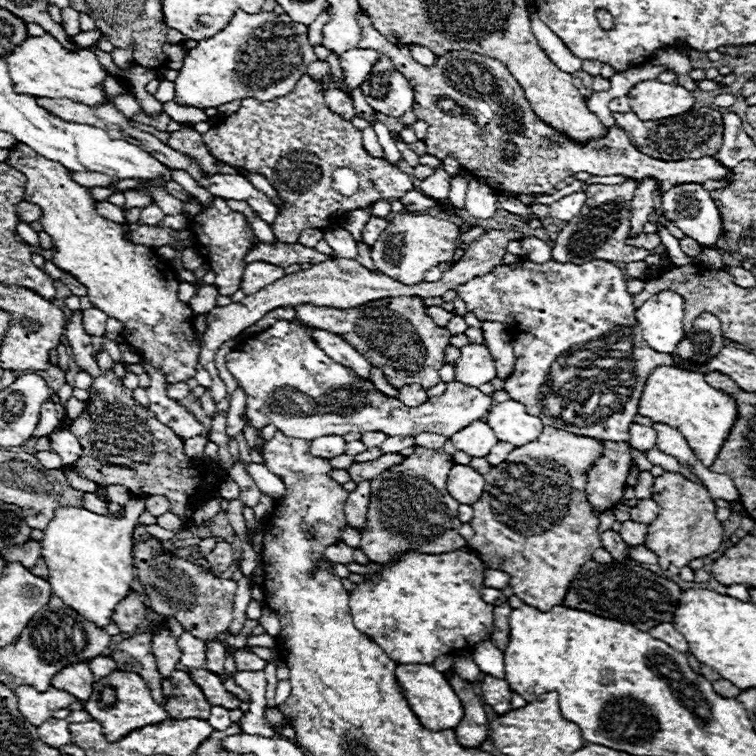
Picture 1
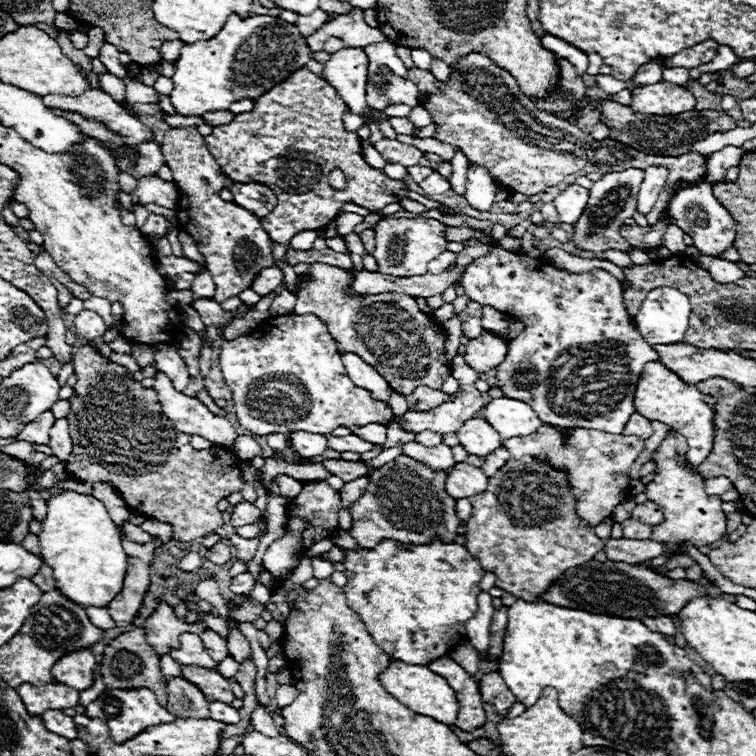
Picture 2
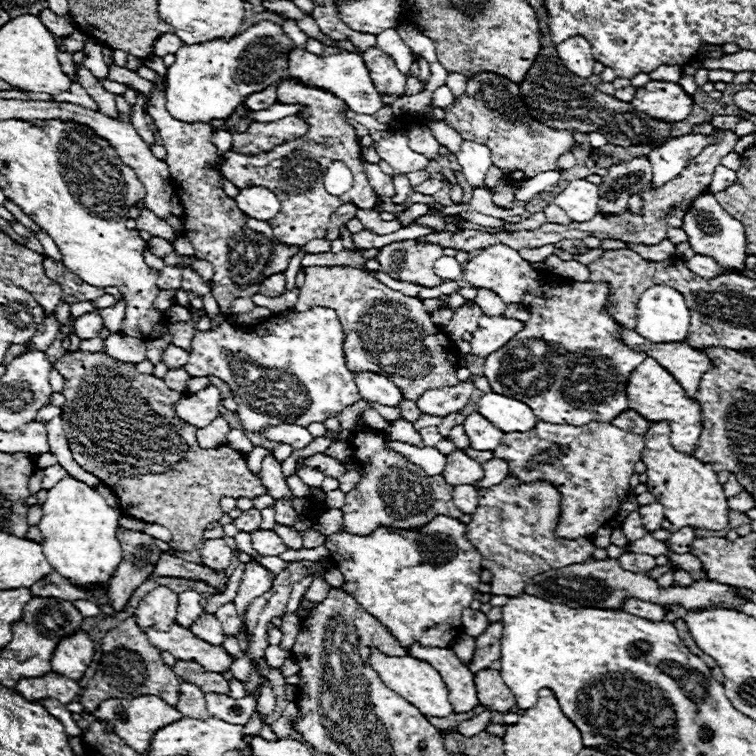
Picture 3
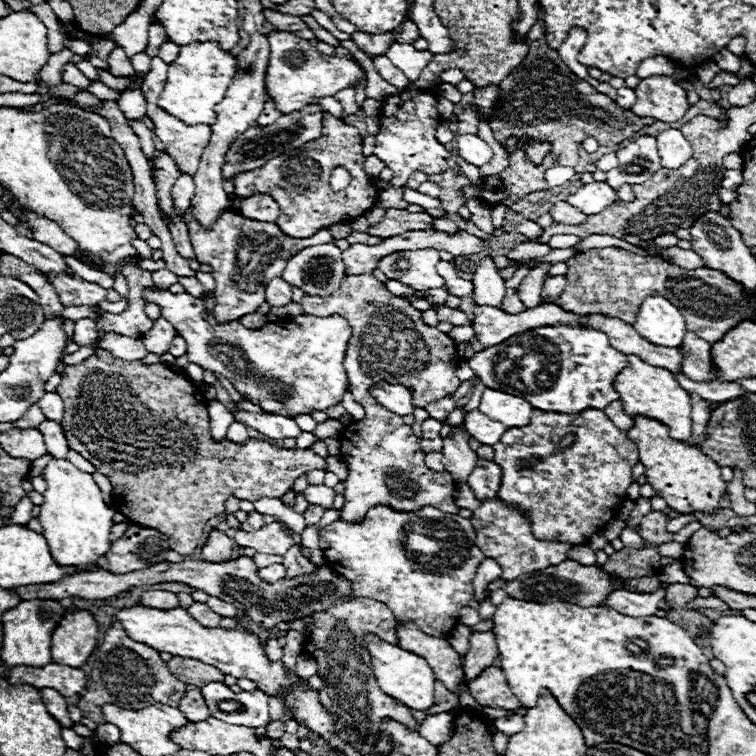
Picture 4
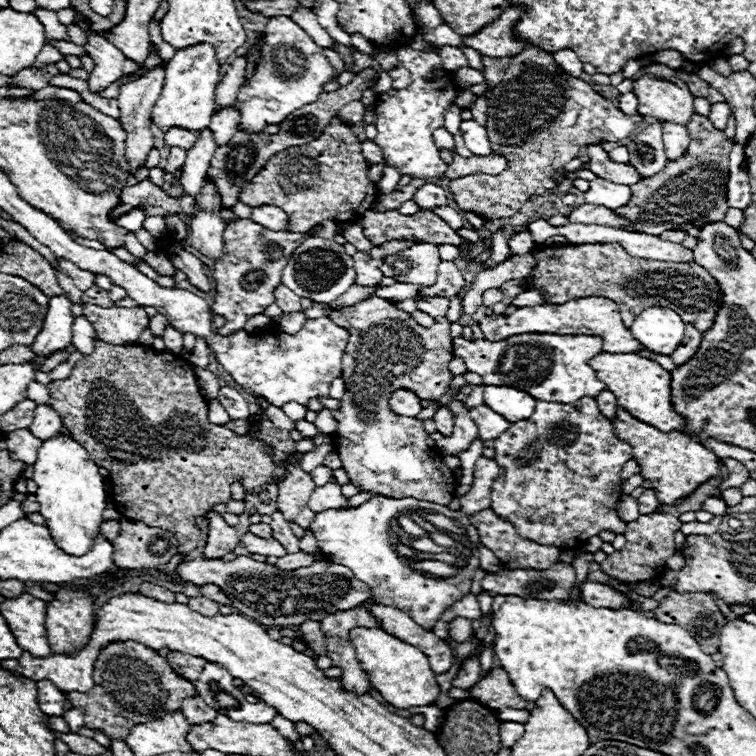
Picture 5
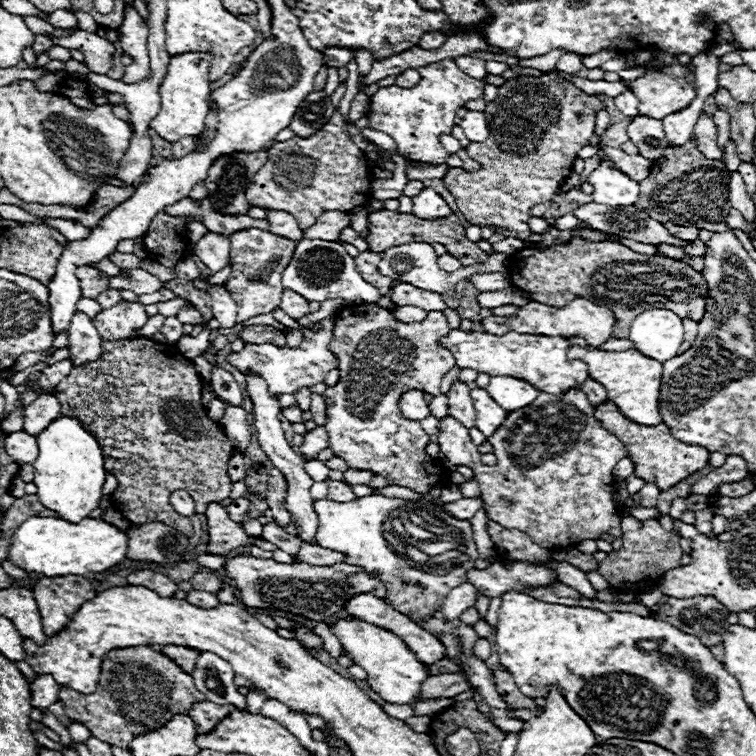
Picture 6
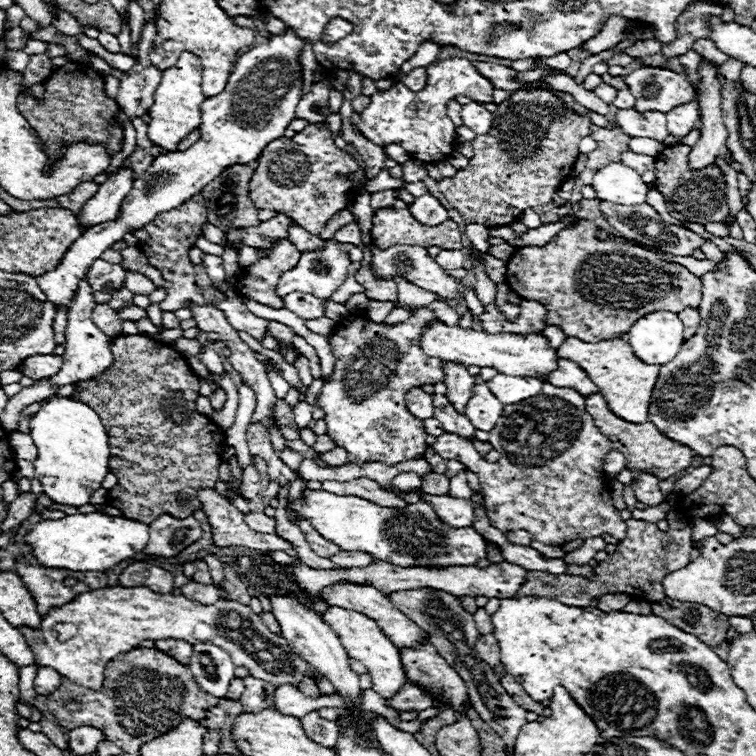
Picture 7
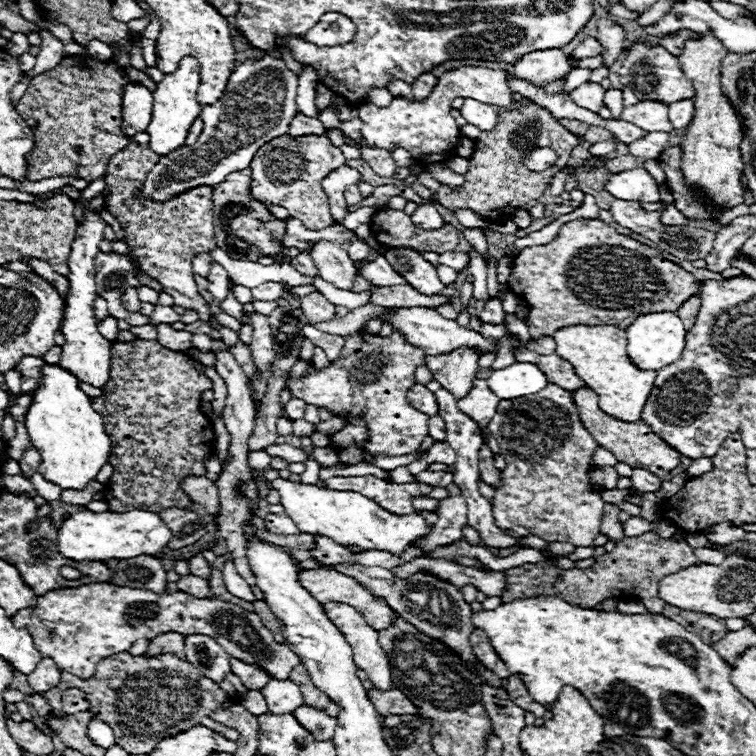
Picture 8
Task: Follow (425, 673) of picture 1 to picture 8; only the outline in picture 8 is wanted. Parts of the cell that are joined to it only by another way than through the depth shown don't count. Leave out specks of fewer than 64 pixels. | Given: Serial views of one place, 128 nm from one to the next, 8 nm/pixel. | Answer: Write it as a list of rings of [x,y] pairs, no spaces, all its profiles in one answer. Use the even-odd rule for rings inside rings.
[[[326,602],[326,604],[322,604],[322,608],[324,608],[326,616],[346,636],[346,642],[352,648],[354,664],[358,668],[366,670],[368,680],[374,682],[374,686],[378,690],[388,690],[392,686],[390,664],[378,644],[376,630],[348,604]]]

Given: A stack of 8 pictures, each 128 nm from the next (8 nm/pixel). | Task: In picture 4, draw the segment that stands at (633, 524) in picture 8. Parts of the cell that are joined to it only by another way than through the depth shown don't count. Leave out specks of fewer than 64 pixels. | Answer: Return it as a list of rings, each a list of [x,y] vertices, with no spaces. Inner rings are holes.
[[[446,396],[442,400],[436,400],[434,404],[428,404],[426,410],[428,410],[428,416],[438,420],[438,422],[444,422],[446,416],[456,408],[456,402],[452,400],[452,396]],[[584,408],[580,414],[534,410],[528,426],[510,428],[510,456],[498,458],[496,462],[502,468],[502,484],[496,498],[528,516],[532,534],[538,540],[580,546],[616,516],[616,508],[632,484],[632,466],[638,462],[638,446],[628,440],[626,432],[616,428],[602,410]],[[624,528],[622,532],[620,532],[620,540],[624,542],[624,546],[626,548],[642,548],[642,538],[638,536],[638,532],[634,530],[634,528]]]

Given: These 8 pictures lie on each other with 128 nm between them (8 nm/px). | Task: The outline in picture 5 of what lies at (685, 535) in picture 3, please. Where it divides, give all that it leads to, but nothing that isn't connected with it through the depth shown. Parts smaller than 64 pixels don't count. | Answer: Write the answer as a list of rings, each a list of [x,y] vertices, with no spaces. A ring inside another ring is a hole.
[[[716,516],[712,522],[682,522],[680,530],[688,536],[688,534],[714,534],[718,532],[718,526],[720,526],[720,518]]]

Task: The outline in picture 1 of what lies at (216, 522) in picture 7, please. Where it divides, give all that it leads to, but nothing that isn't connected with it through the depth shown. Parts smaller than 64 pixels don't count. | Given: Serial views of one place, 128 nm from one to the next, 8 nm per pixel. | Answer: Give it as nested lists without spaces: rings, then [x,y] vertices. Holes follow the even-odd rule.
[[[218,542],[216,548],[206,556],[208,564],[214,572],[224,572],[234,562],[234,548],[228,542]]]

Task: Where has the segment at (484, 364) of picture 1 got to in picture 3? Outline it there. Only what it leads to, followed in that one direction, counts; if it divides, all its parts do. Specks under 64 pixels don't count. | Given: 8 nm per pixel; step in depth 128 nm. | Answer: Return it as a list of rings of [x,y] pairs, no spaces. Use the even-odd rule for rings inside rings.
[[[482,314],[478,320],[478,328],[474,332],[474,338],[470,340],[472,344],[472,354],[486,358],[490,352],[502,348],[514,334],[518,334],[524,328],[526,322],[506,318],[506,316],[486,316]]]

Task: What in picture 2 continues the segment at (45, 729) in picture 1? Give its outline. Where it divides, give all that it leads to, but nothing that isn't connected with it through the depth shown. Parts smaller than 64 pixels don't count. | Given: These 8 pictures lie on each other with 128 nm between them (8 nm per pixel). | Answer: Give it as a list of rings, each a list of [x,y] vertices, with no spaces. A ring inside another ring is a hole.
[[[46,710],[42,714],[42,720],[44,720],[46,728],[50,728],[50,732],[58,732],[60,736],[66,736],[68,740],[78,738],[74,720],[70,716],[64,716],[60,710]]]

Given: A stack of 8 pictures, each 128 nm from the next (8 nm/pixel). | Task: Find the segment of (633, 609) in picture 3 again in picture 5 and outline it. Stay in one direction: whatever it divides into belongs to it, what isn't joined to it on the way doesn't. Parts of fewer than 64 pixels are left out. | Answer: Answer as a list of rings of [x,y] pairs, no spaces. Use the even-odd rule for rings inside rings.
[[[582,582],[582,596],[584,596],[584,602],[586,604],[594,604],[594,608],[622,608],[628,598],[604,584],[598,584],[598,582]]]

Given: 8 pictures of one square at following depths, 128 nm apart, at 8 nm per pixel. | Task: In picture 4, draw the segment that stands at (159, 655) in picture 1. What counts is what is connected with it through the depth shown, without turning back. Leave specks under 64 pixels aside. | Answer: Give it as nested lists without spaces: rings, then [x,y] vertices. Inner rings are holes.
[[[148,590],[148,592],[142,594],[140,602],[150,606],[150,608],[162,608],[162,610],[170,610],[170,608],[180,606],[176,594],[174,592],[166,592],[166,590]]]

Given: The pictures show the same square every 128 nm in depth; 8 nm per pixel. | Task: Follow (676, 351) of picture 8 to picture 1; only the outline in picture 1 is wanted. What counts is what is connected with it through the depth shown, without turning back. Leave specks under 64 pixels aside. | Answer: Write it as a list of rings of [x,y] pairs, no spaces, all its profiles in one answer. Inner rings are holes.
[[[676,292],[654,294],[636,310],[636,318],[644,340],[656,352],[674,352],[684,338],[684,298]]]

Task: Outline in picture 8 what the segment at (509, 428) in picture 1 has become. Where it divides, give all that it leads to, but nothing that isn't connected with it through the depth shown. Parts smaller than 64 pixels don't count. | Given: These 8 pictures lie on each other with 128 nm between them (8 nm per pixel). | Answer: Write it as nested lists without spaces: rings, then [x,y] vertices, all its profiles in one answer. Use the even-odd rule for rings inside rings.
[[[514,362],[502,370],[492,370],[488,384],[500,400],[512,400],[540,392],[548,384],[548,378],[536,364]]]

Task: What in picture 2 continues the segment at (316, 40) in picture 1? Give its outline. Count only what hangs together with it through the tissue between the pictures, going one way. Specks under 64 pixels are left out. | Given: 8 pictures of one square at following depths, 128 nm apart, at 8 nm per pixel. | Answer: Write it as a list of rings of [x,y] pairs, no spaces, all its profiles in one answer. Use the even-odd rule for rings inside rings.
[[[316,8],[314,14],[298,16],[298,28],[300,28],[300,34],[302,34],[302,36],[308,36],[308,34],[316,32],[318,28],[324,26],[326,18],[328,18],[328,14],[326,14],[324,10],[320,10],[320,8]]]

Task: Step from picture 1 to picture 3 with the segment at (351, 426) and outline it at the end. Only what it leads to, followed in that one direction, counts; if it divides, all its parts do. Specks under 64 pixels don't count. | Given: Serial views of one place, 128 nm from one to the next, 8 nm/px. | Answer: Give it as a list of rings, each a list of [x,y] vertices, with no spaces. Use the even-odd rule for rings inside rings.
[[[312,308],[306,312],[294,312],[292,316],[280,318],[270,316],[266,326],[234,326],[230,320],[224,320],[216,330],[194,332],[190,358],[186,362],[186,372],[190,376],[216,376],[224,380],[234,392],[238,402],[238,416],[244,426],[252,432],[258,432],[266,424],[300,424],[308,426],[310,422],[322,422],[328,416],[336,416],[342,408],[360,400],[354,374],[348,372],[344,360],[344,328],[330,308]],[[456,425],[450,430],[450,435],[448,437],[459,449],[466,449],[470,447],[470,441],[465,434],[462,425]]]

